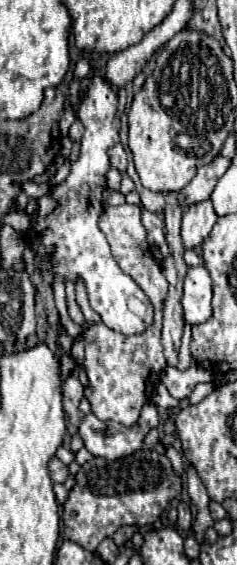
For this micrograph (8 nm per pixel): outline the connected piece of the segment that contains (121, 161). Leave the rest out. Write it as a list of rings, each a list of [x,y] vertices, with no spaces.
[[[115,143],[109,151],[109,159],[111,159],[111,165],[117,167],[121,173],[127,169],[127,155],[125,155],[125,149],[121,143]]]

